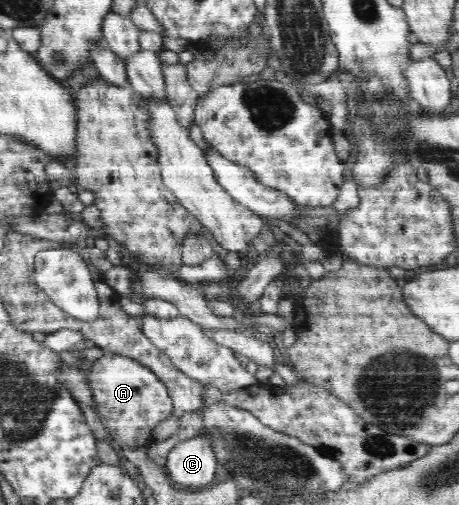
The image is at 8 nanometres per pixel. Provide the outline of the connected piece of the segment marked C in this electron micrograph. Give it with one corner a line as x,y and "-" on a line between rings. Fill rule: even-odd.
206,433
179,442
168,452
168,478
178,487
202,487
220,478
214,445

